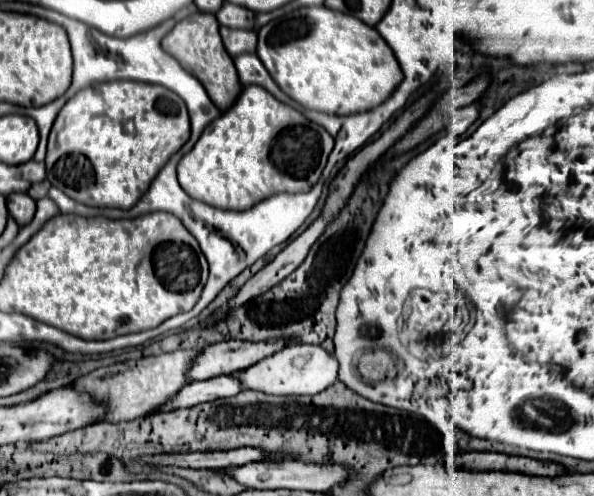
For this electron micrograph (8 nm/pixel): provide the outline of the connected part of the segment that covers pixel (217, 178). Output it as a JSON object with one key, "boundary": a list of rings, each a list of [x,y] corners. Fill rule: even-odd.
{"boundary":[[[247,85],[235,105],[207,125],[195,147],[179,161],[177,175],[183,191],[203,203],[219,209],[249,209],[261,199],[275,193],[303,193],[309,191],[321,177],[327,157],[333,151],[333,137],[317,123],[305,119],[297,109],[277,101],[269,91],[257,85]]]}

